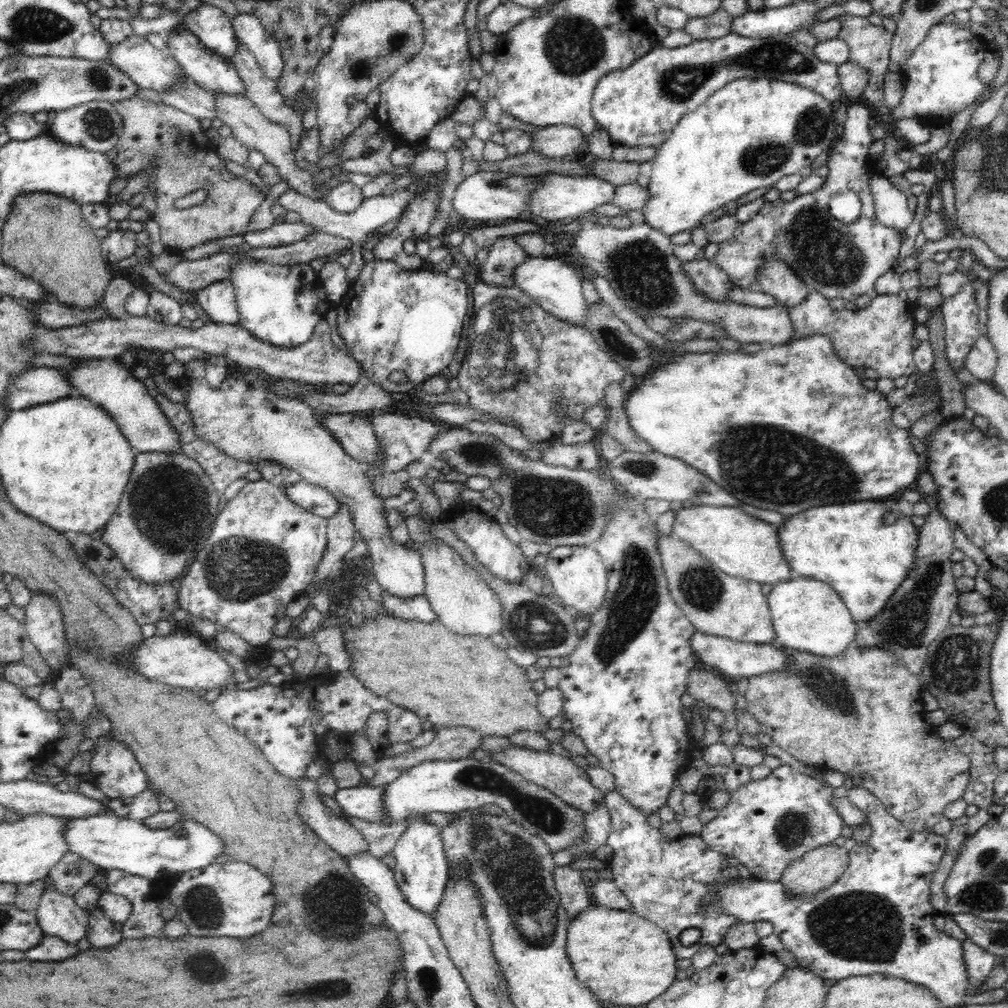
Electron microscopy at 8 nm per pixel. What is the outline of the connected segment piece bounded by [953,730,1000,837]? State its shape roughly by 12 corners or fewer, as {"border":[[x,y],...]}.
{"border":[[968,730],[953,741],[970,759],[962,798],[979,808],[968,819],[969,837],[994,817],[995,748]]}

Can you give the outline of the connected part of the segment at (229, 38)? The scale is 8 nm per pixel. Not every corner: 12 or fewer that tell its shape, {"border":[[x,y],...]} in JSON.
{"border":[[202,1],[182,22],[233,62],[240,40],[229,16]]}

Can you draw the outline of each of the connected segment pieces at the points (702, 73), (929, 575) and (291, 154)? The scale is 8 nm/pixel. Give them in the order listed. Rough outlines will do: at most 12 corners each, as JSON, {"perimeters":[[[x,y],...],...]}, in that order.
{"perimeters":[[[792,35],[657,46],[592,94],[613,146],[654,147],[731,80],[847,100]],[[935,498],[914,568],[856,647],[882,648],[917,676],[949,628],[954,528]],[[212,92],[216,118],[263,153],[290,192],[324,199],[314,172],[296,165],[289,130],[246,95]]]}

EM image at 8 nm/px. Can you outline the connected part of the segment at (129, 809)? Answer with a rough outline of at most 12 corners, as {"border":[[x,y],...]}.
{"border":[[147,788],[132,798],[110,800],[122,818],[144,821],[159,811],[156,793]]}

